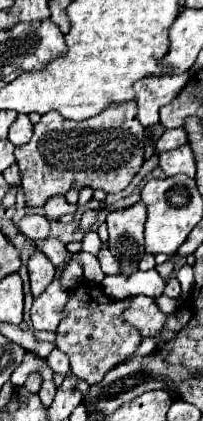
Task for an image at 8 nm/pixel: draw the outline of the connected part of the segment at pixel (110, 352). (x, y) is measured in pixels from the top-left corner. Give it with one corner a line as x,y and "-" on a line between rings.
85,282
79,284
79,286
75,286
75,288
71,288
71,290
67,292
67,296
69,296
69,298
67,298
67,304
65,304
67,316
61,320
61,324
59,324
59,328
57,328
55,346
69,356
69,360
71,360
71,372
73,372
77,378
85,380
87,384
97,384
99,380
103,380
103,376
105,376
111,368
115,368
119,362
131,358
131,356
137,352
137,348
139,348
143,336
141,336
141,332
139,332
135,326
131,326
131,324
127,324
127,322
123,320
123,312
129,308
129,298
115,302
115,300
109,298
97,284
85,284

